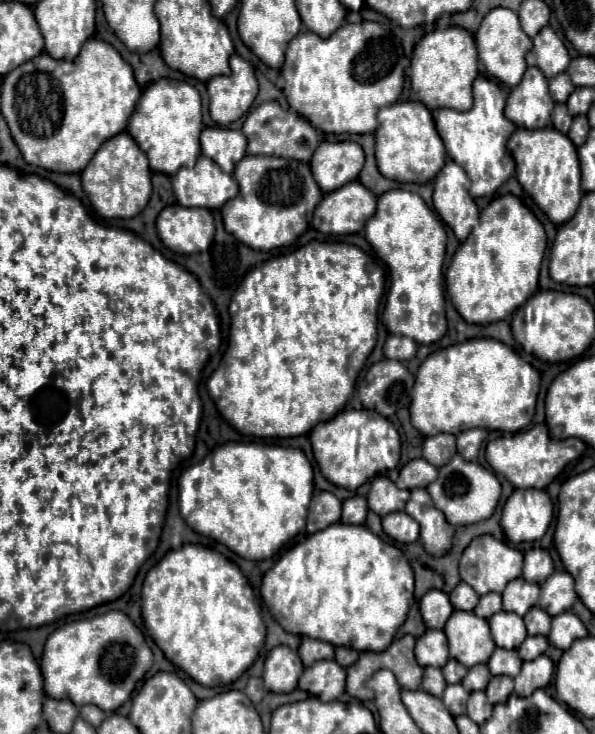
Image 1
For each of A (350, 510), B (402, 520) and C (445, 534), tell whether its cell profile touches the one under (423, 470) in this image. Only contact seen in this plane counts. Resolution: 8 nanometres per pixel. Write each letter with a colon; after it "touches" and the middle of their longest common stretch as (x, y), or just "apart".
A: apart
B: apart
C: touches (417, 487)

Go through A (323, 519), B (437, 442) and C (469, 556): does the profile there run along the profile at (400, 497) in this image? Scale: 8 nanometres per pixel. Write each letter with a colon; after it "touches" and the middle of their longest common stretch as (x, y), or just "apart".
A: apart
B: apart
C: apart

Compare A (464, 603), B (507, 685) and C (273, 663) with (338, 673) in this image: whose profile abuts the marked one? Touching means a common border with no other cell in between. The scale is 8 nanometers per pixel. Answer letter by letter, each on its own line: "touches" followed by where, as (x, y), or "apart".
A: apart
B: apart
C: touches (299, 677)

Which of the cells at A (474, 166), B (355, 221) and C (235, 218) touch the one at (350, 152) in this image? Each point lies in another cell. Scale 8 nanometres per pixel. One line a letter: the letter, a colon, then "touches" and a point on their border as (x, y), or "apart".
A: apart
B: touches (340, 186)
C: touches (315, 179)

